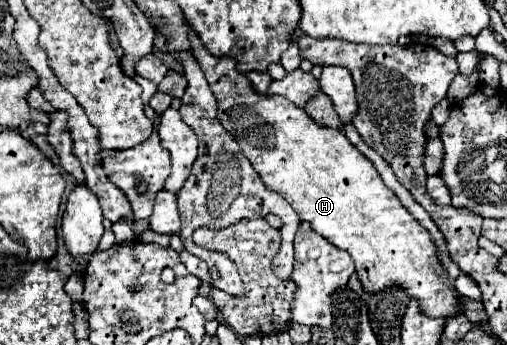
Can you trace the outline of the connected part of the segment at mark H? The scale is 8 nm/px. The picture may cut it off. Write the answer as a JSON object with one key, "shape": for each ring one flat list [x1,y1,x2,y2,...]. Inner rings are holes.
{"shape":[[189,24,187,32,193,56,217,98,217,118,223,128,235,138,267,188,283,194,299,218,309,222,317,234,351,254,365,292,403,286,411,298,419,300,427,316,459,314,459,296,435,254,431,234,383,184,371,160,341,130,319,126,291,100,257,92,249,78,237,70,233,58,213,56]]}

